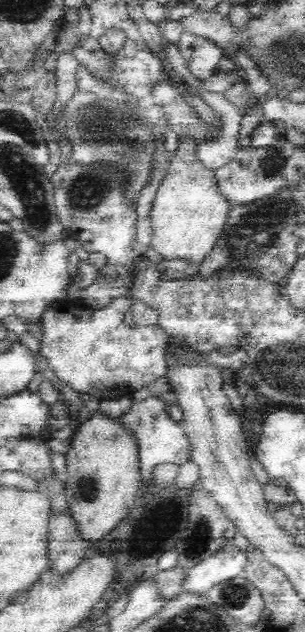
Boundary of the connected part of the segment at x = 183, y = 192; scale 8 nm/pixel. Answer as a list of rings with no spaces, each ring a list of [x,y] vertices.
[[[192,134],[179,137],[176,153],[170,157],[170,165],[151,205],[150,249],[164,258],[184,260],[198,266],[218,241],[231,207],[220,195],[213,171],[196,157],[197,148]]]

